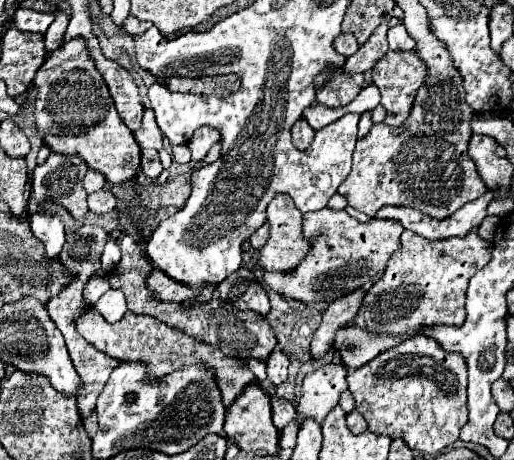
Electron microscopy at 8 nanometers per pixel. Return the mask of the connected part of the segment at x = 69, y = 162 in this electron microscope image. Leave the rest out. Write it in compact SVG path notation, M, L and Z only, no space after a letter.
M50 152L46 162L36 166L36 170L34 170L32 190L34 190L34 196L36 196L38 204L42 204L42 202L58 202L76 220L80 220L80 222L86 220L88 218L88 204L86 204L86 190L84 190L84 184L82 184L82 178L84 178L86 172L88 172L88 166L78 154Z

